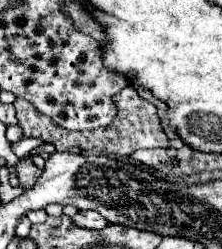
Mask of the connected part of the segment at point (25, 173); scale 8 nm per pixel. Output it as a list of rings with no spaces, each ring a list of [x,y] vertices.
[[[30,157],[20,159],[18,165],[16,165],[16,171],[18,171],[18,179],[20,179],[20,183],[22,183],[24,189],[30,189],[30,187],[38,181],[38,177],[42,175],[42,169],[38,169],[38,167],[32,163]]]

